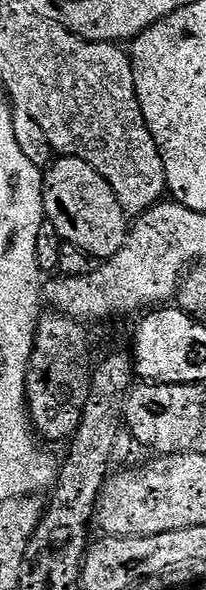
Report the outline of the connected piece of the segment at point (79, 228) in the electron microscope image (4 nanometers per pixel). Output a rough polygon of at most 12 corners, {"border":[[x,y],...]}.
{"border":[[83,159],[45,168],[46,221],[105,261],[126,244],[128,216]]}

